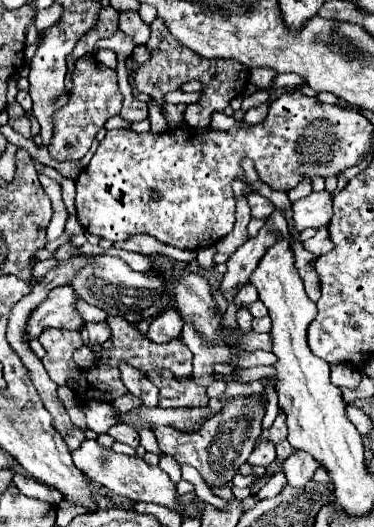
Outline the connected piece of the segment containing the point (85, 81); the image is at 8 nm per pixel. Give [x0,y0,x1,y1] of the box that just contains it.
[47,56,123,162]

